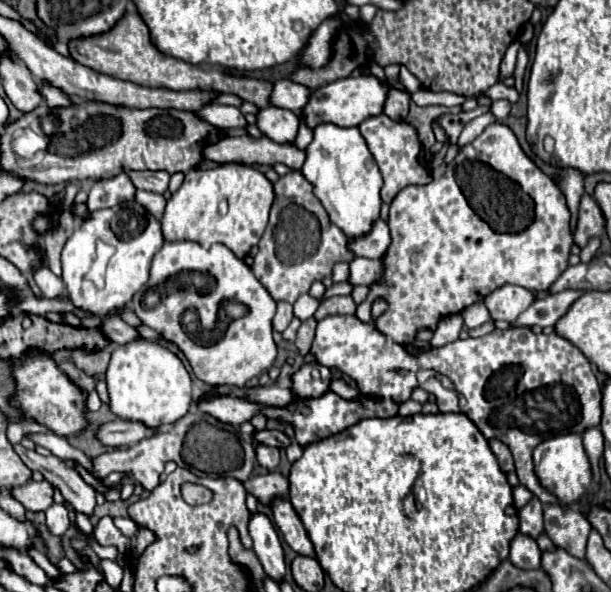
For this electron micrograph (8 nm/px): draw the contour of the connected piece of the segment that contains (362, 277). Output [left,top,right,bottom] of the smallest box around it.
[348,258,382,286]

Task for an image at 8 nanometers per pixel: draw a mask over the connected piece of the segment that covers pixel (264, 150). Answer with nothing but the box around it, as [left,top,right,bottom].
[202,136,306,170]

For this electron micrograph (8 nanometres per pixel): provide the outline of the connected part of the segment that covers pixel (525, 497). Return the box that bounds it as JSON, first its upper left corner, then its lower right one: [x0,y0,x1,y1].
[512,484,532,508]

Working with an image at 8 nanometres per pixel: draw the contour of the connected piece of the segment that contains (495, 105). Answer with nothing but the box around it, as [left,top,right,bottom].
[490,100,510,120]

